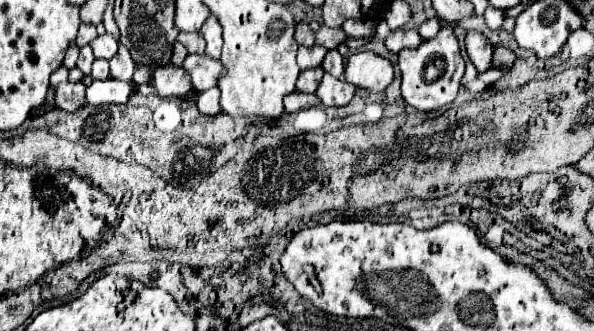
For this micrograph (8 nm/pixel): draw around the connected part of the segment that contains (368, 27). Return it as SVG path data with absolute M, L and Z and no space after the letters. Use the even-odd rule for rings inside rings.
M348 19L342 29L348 37L370 37L374 23L372 19Z

